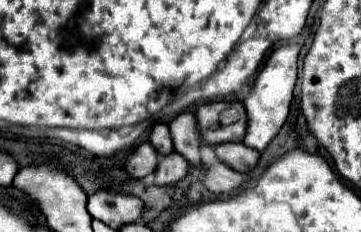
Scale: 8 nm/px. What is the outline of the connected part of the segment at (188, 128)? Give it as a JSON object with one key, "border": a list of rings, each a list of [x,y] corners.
{"border":[[[189,111],[177,115],[177,117],[169,123],[169,131],[171,131],[171,139],[173,139],[175,151],[181,153],[191,165],[201,165],[199,149],[203,147],[203,143],[199,141],[195,115],[189,113]]]}

